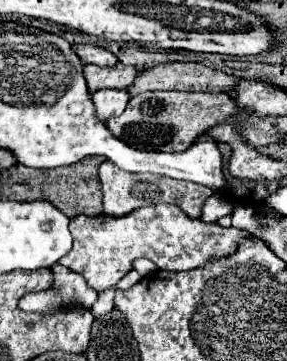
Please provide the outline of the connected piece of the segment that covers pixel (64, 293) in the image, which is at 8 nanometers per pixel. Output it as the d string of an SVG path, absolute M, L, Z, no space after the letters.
M53 265L53 285L45 291L27 293L19 299L19 309L27 313L53 313L59 309L91 309L97 301L97 293L85 283L79 273L69 271L63 265Z

